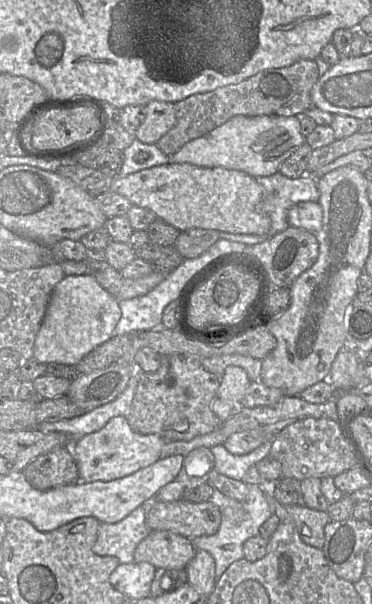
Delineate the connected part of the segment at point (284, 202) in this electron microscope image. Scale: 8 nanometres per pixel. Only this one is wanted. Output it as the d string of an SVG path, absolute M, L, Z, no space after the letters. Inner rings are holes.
M277 172L271 176L255 178L264 189L263 211L271 219L266 240L289 227L287 213L292 206L300 202L319 201L320 191L311 174L291 179Z

